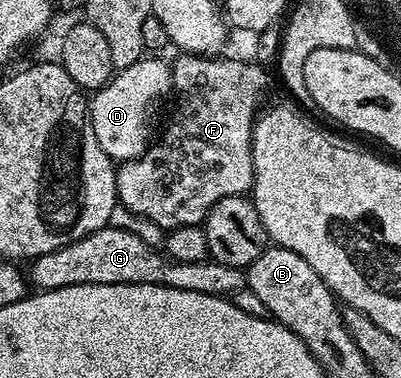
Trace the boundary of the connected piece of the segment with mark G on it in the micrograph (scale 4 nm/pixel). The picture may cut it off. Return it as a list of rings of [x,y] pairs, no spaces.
[[[106,225],[98,232],[77,242],[66,244],[40,258],[31,259],[30,282],[37,291],[57,290],[78,284],[158,284],[186,292],[202,292],[231,296],[245,289],[246,274],[239,266],[222,264],[215,260],[198,264],[173,262],[159,249],[138,240],[134,232]]]

